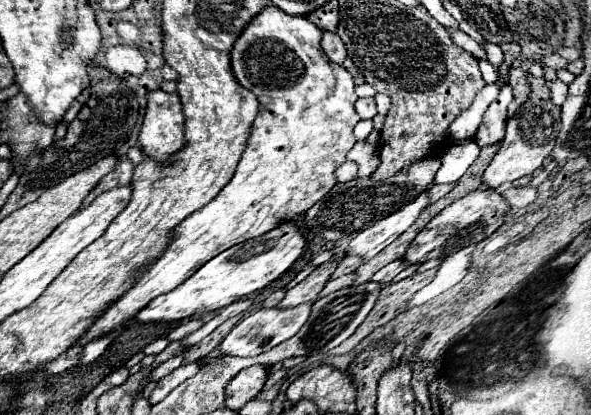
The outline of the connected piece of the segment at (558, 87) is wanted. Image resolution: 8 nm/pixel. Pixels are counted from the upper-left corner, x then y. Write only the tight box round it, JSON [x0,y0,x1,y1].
[548,81,568,107]

